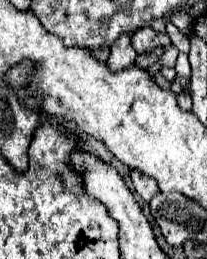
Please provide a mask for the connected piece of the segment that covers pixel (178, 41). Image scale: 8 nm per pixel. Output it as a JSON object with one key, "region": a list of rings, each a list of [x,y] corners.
{"region":[[[167,22],[167,34],[179,52],[185,52],[185,54],[189,52],[189,38],[183,32],[179,32],[173,22]]]}

